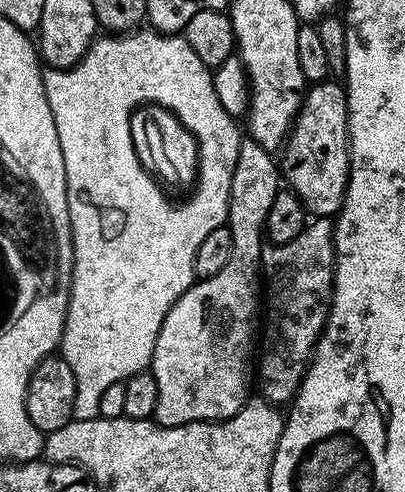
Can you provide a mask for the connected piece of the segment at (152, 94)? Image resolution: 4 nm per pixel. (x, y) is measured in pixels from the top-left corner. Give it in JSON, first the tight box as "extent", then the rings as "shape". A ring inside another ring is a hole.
{"extent":[44,28,242,420],"shape":[[[140,28],[135,32],[129,32],[127,34],[121,34],[119,36],[100,36],[93,41],[85,55],[82,56],[79,63],[76,66],[70,67],[68,70],[57,70],[49,69],[44,74],[44,91],[46,92],[46,100],[50,104],[50,112],[54,116],[54,124],[58,128],[58,140],[62,144],[62,160],[66,164],[66,184],[68,185],[68,203],[70,204],[70,224],[72,225],[72,251],[74,252],[74,260],[72,261],[72,287],[68,290],[68,311],[66,312],[66,324],[64,325],[64,331],[62,332],[62,340],[58,347],[59,353],[66,360],[66,364],[70,364],[70,372],[74,372],[74,384],[76,385],[76,391],[74,392],[74,412],[72,413],[73,418],[78,420],[90,420],[91,418],[100,417],[100,409],[98,408],[98,400],[102,400],[102,392],[106,392],[106,388],[110,388],[110,384],[118,384],[119,382],[125,382],[130,376],[135,374],[145,373],[152,365],[152,353],[154,352],[154,344],[158,340],[158,332],[162,328],[162,320],[166,320],[166,316],[170,312],[170,308],[180,297],[184,295],[188,289],[191,288],[196,273],[194,272],[194,256],[198,256],[198,247],[202,244],[202,240],[206,240],[206,236],[210,236],[210,232],[214,232],[214,228],[225,225],[228,221],[228,197],[230,196],[230,180],[234,176],[234,164],[238,164],[238,148],[242,141],[242,130],[238,127],[237,119],[232,117],[230,112],[226,112],[226,108],[222,108],[221,102],[218,100],[218,92],[214,92],[214,80],[212,79],[213,71],[206,64],[202,64],[202,60],[198,60],[197,54],[194,52],[194,48],[190,48],[188,41],[184,39],[180,34],[161,34],[159,30],[151,28]],[[145,104],[155,104],[166,108],[174,116],[178,116],[178,120],[182,120],[182,124],[192,134],[196,135],[196,143],[198,144],[198,152],[200,153],[200,169],[196,172],[196,180],[194,185],[191,187],[189,196],[185,202],[171,202],[166,195],[163,194],[165,191],[162,189],[161,183],[157,179],[153,178],[143,166],[140,165],[138,156],[136,155],[136,149],[132,143],[132,112],[138,106]]]}

